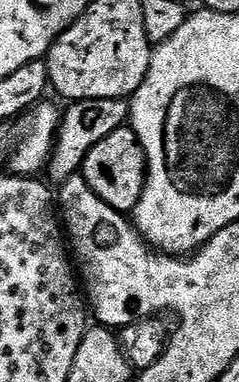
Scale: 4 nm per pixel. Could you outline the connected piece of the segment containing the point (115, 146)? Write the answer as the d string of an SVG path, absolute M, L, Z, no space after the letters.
M127 125L113 129L113 133L105 137L105 141L97 141L97 145L89 149L81 174L89 189L93 189L93 193L97 193L97 197L101 197L105 205L120 213L134 212L147 184L147 158L137 133Z

